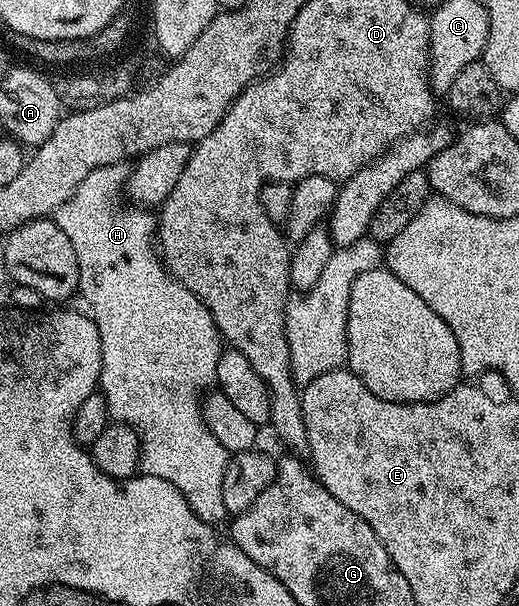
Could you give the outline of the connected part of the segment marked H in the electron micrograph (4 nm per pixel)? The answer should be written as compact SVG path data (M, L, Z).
M124 163L119 165L104 165L100 169L90 171L90 175L86 175L86 179L82 179L78 191L74 191L74 195L68 202L64 204L61 209L56 210L54 220L58 227L62 227L62 231L66 231L66 235L70 239L71 245L74 247L74 255L78 255L78 267L80 268L80 288L78 293L79 296L84 296L84 301L88 304L88 306L86 306L87 312L90 314L93 323L96 324L100 332L102 367L100 368L100 384L98 389L99 392L104 394L104 398L106 399L109 418L111 418L113 422L130 425L139 433L140 469L143 470L147 476L166 479L170 483L174 483L174 487L178 487L178 491L182 491L182 495L190 503L192 510L195 511L203 521L217 523L216 521L225 520L225 518L229 516L226 511L226 503L222 503L222 475L228 466L230 454L224 450L222 443L218 443L218 439L214 439L210 427L206 427L206 423L204 422L204 410L202 408L202 398L206 391L211 390L213 386L215 386L216 368L218 367L218 359L222 352L222 338L206 306L202 304L202 302L181 283L181 281L174 280L174 278L168 274L168 270L164 268L158 256L158 250L154 244L154 234L156 232L156 223L158 220L157 214L149 211L147 208L133 207L128 203L120 205L120 197L121 194L125 192L129 172L129 166Z

